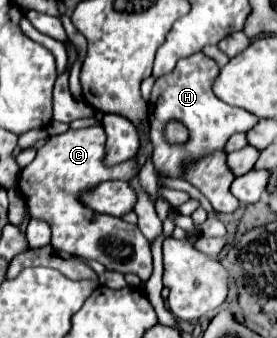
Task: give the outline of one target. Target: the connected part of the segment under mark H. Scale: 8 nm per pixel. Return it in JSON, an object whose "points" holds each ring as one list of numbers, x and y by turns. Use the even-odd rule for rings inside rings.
{"points":[[194,53,188,59,180,59,172,73,156,79,150,103,148,103,148,119,150,119,150,137,152,137,152,161,158,173,166,173,172,179,180,179,180,163,196,163,204,155,212,151,224,151,230,135,238,131,250,131,258,119,240,109,224,103,212,91,212,83,218,75,218,65,214,59,204,53],[168,119,182,121,190,131,190,141,186,145,170,145,164,141,164,125]]}

